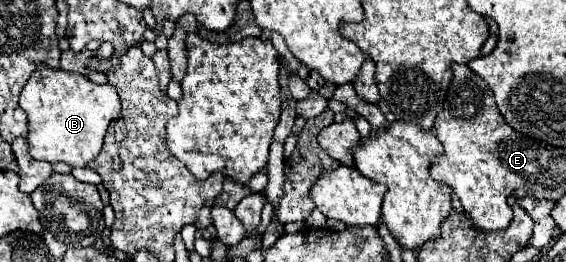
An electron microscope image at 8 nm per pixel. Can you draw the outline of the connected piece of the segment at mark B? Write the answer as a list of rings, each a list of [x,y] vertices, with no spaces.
[[[45,65],[39,67],[21,89],[19,105],[27,113],[31,157],[49,163],[63,161],[71,167],[87,167],[87,163],[99,155],[109,125],[119,119],[121,113],[119,95],[109,83],[97,85],[85,75],[63,69],[53,71]]]

